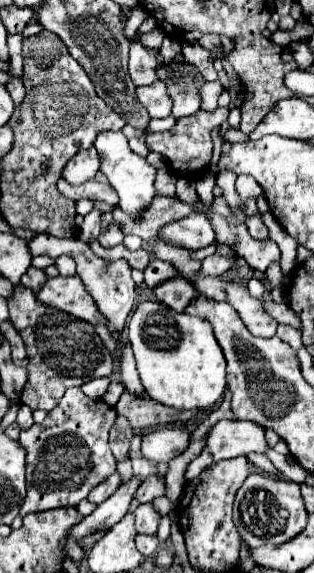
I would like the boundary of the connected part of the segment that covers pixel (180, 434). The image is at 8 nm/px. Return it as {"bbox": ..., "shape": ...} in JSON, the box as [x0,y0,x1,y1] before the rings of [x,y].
{"bbox":[141,428,189,464],"shape":[[[159,428],[143,436],[141,452],[151,464],[167,464],[179,456],[189,442],[189,432],[179,428]]]}

